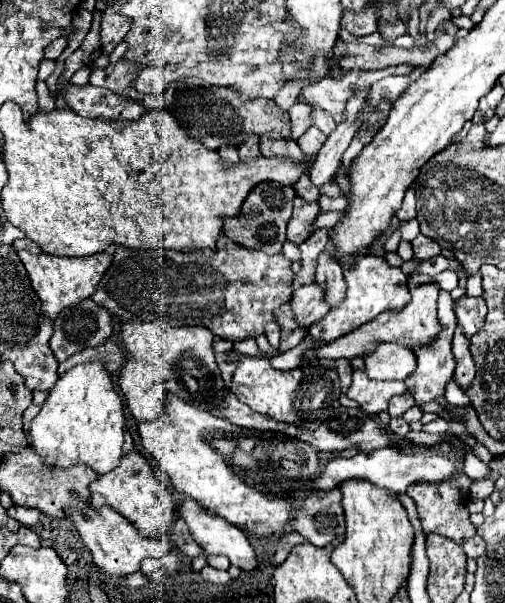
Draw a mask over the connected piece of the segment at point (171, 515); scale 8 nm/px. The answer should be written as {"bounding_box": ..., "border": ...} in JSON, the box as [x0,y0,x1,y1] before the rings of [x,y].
{"bounding_box":[90,450,176,538],"border":[[[136,450],[124,454],[120,460],[120,466],[116,466],[112,472],[98,476],[96,482],[90,484],[90,494],[92,494],[90,502],[94,508],[100,508],[104,504],[112,506],[116,512],[132,520],[136,528],[142,532],[142,536],[148,536],[148,538],[158,538],[166,534],[172,522],[176,520],[176,508],[174,508],[172,496],[158,482],[148,460]]]}

